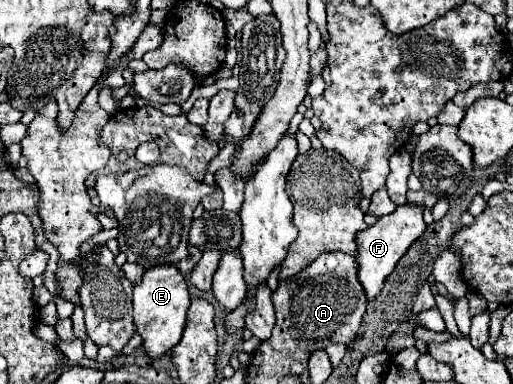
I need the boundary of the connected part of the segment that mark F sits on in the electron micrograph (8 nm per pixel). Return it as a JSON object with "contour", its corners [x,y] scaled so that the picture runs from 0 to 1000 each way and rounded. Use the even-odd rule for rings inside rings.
{"contour":[[[795,526],[788,536],[776,536],[764,557],[745,563],[729,589],[721,589],[698,609],[698,620],[694,620],[698,729],[710,745],[717,781],[729,781],[745,760],[745,745],[749,745],[749,729],[756,724],[756,714],[768,703],[768,693],[791,661],[791,651],[803,641],[803,630],[823,615],[827,599],[830,599],[830,583],[823,573],[823,536],[807,536]]]}

